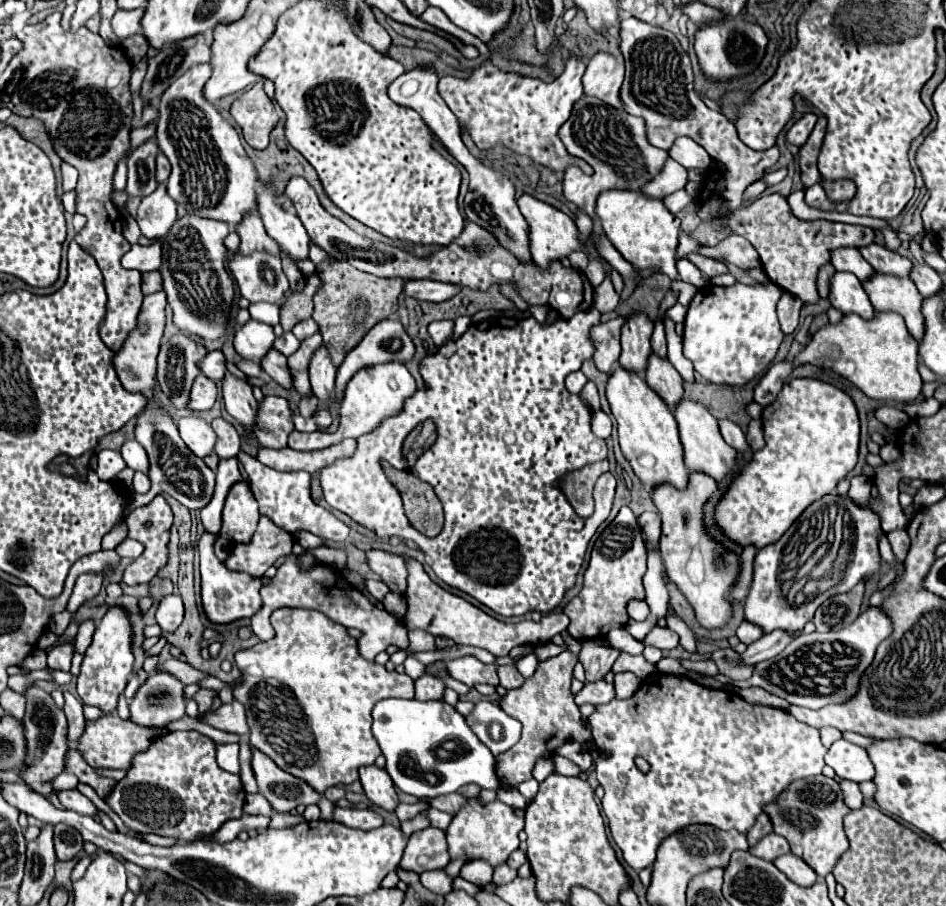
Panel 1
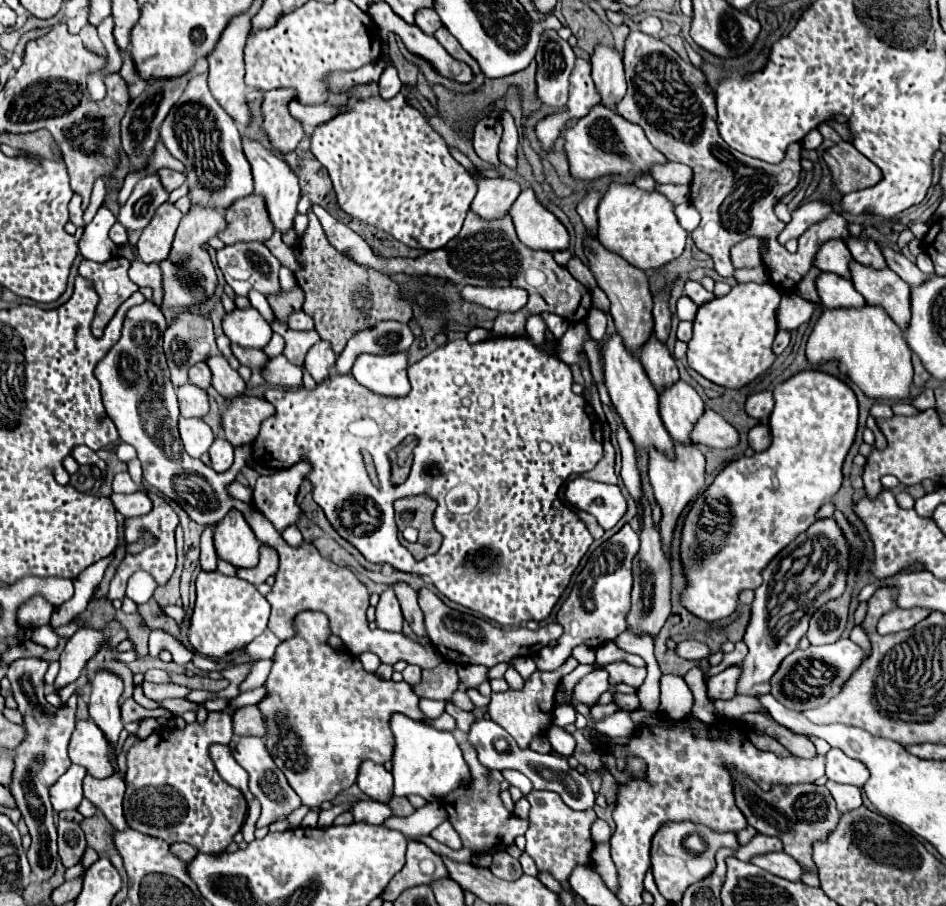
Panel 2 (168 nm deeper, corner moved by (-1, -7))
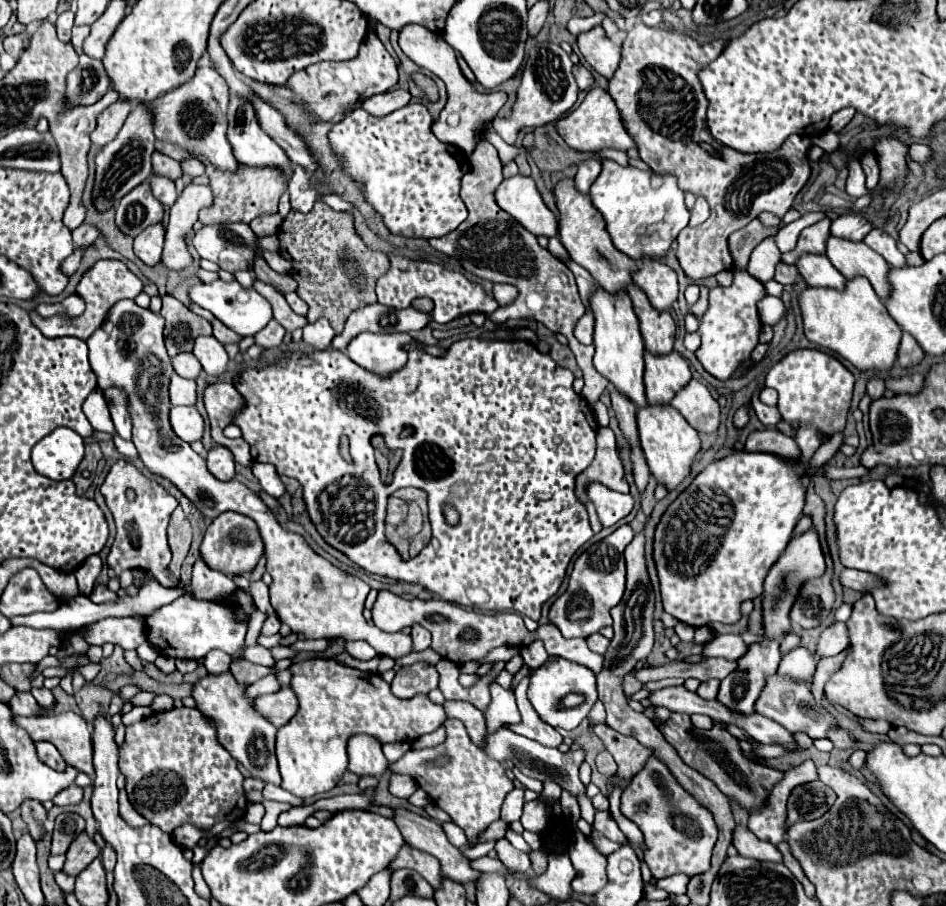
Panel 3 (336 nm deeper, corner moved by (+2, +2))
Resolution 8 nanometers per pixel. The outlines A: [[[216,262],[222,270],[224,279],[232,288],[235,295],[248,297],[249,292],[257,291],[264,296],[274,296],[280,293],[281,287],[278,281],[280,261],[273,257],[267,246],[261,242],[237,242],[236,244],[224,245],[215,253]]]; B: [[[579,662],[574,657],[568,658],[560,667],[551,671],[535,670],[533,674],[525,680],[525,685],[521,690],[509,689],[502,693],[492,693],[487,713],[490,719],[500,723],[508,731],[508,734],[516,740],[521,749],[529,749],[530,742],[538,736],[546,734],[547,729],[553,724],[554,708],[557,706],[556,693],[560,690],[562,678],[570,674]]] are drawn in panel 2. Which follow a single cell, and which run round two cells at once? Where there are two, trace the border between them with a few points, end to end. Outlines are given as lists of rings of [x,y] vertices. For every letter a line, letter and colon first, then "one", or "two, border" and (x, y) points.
A: one
B: one

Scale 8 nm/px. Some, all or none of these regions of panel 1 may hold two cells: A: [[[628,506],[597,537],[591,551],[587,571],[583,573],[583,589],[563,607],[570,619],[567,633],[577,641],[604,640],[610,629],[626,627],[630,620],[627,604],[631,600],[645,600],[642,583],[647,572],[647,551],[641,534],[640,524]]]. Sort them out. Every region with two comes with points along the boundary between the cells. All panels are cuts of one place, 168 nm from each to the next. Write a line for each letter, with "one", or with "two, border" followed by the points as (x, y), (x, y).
A: one

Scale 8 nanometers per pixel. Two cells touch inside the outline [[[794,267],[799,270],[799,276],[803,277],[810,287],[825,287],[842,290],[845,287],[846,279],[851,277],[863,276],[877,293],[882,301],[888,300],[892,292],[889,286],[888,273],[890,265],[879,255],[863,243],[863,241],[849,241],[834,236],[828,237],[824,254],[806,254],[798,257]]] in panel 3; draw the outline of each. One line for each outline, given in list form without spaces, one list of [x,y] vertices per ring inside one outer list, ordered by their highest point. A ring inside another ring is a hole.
[[[830,236],[826,241],[824,255],[843,277],[865,277],[878,297],[884,302],[888,300],[892,292],[892,286],[889,286],[888,281],[890,265],[862,240],[849,241]]]
[[[806,254],[798,257],[794,267],[799,270],[799,276],[803,277],[810,287],[825,287],[842,290],[845,287],[846,278],[833,267],[829,258],[824,254]]]

